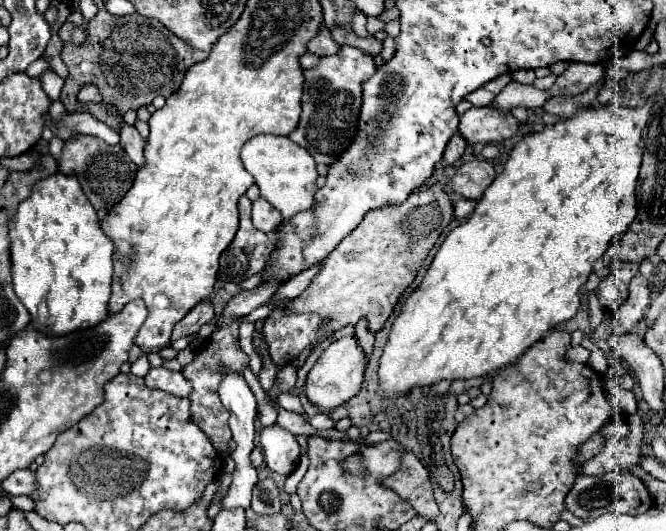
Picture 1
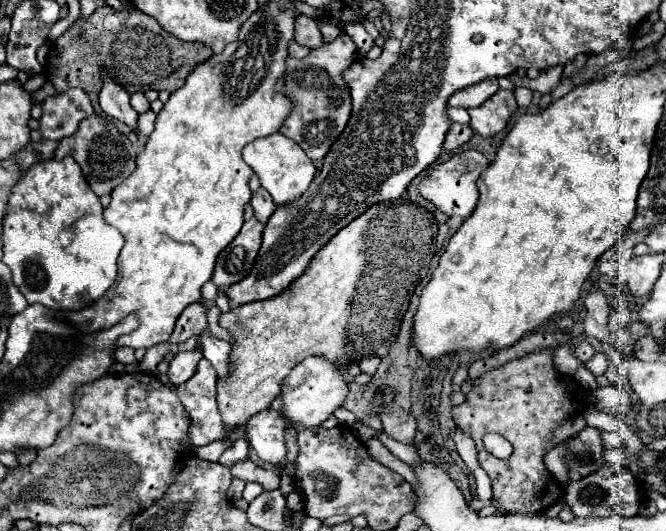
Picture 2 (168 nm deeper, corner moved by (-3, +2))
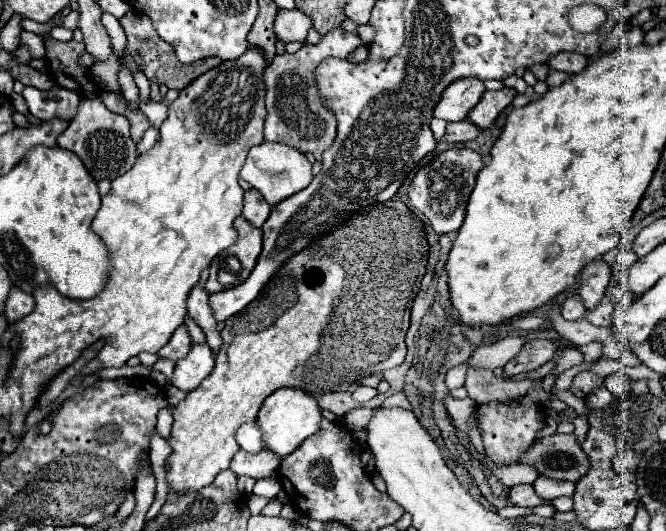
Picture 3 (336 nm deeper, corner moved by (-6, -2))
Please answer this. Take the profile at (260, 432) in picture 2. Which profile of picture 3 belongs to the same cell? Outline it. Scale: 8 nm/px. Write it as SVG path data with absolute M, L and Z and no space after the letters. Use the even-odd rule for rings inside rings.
M248 422L248 424L244 424L242 428L238 428L238 432L236 432L236 440L238 440L238 444L240 444L246 452L258 454L258 452L266 450L264 434L262 434L258 422Z

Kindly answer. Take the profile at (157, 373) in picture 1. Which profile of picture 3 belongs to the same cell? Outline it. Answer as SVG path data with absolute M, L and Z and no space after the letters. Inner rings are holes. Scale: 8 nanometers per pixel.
M192 344L188 356L176 360L172 386L184 392L192 392L212 372L212 368L214 368L214 358L208 344Z

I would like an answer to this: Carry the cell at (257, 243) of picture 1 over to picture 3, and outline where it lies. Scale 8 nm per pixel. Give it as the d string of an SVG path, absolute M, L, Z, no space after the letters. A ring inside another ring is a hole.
M238 216L234 220L234 226L238 230L238 242L232 244L230 248L226 248L224 252L220 252L212 264L210 264L210 278L208 278L208 292L220 292L220 290L226 290L230 286L238 286L242 284L254 264L256 264L256 258L260 256L262 252L262 230L252 226L244 216ZM220 272L232 272L234 274L234 282L232 284L222 284L218 274Z

